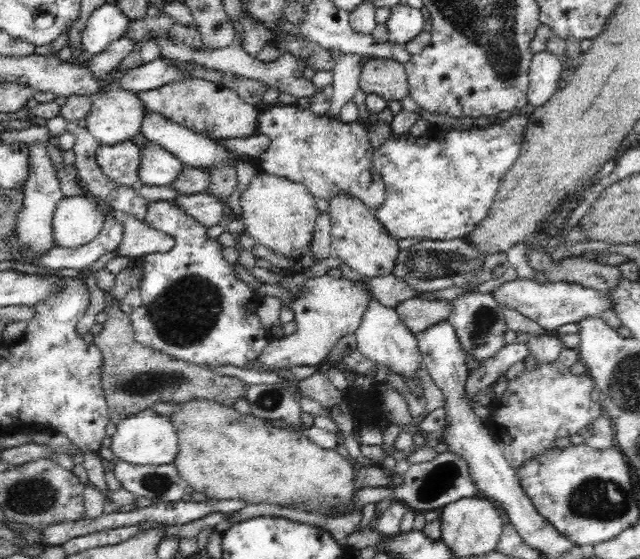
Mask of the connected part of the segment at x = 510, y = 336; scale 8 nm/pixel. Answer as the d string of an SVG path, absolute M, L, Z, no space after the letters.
M509 329L505 331L504 339L507 344L523 343L527 345L530 354L533 354L535 360L540 364L557 361L561 350L565 348L560 336L552 332L545 332L541 336L531 336Z

